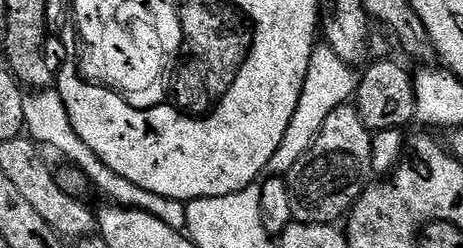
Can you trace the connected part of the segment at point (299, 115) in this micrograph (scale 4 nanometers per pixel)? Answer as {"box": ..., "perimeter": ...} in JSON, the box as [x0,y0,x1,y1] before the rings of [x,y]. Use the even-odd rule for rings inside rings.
{"box":[267,44,358,176],"perimeter":[[[317,44],[312,49],[310,68],[306,68],[306,80],[302,84],[302,96],[298,96],[298,106],[294,108],[294,116],[290,116],[290,124],[278,150],[270,156],[267,173],[272,176],[287,175],[289,170],[298,164],[298,160],[314,144],[322,124],[326,124],[326,116],[334,112],[334,108],[343,106],[353,101],[357,90],[358,74],[353,67],[344,62],[335,54],[327,44]]]}

